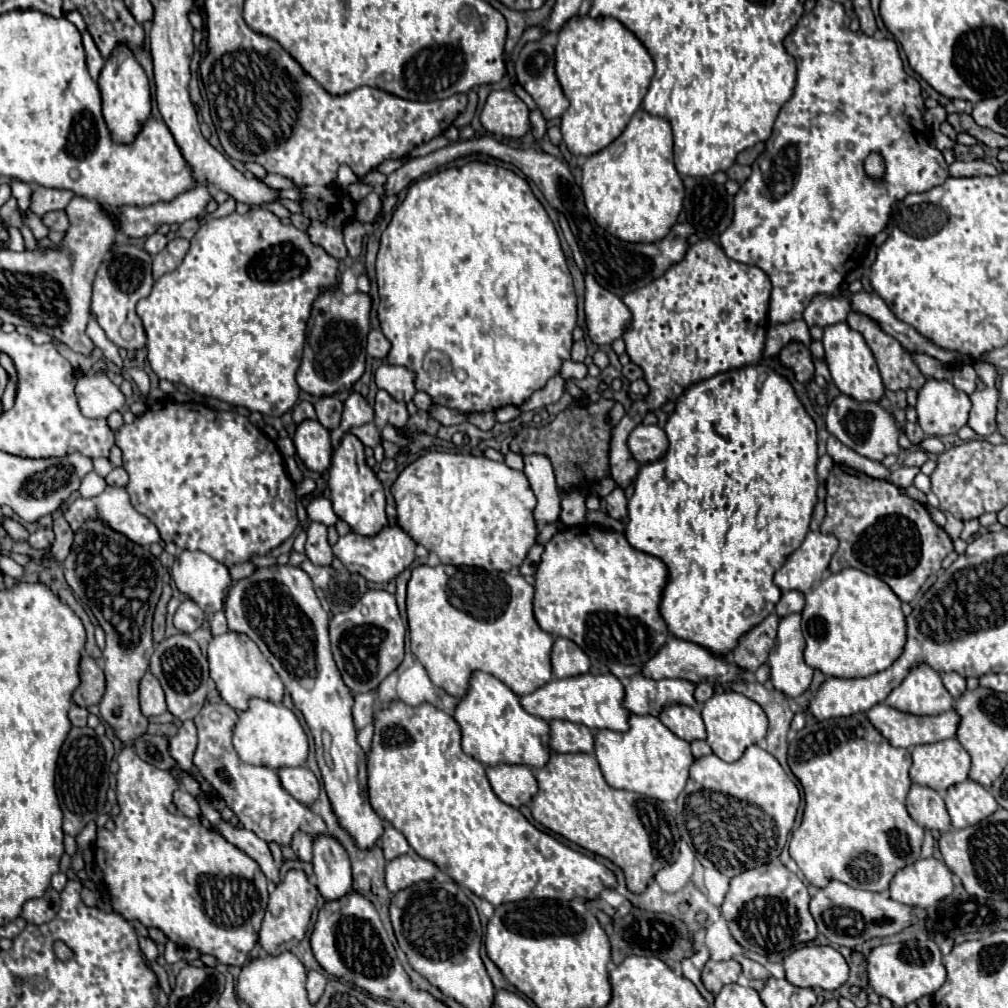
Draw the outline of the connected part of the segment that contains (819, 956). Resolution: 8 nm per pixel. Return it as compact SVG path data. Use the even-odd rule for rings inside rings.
M807 945L783 959L787 981L797 987L835 991L849 979L845 957L831 945Z

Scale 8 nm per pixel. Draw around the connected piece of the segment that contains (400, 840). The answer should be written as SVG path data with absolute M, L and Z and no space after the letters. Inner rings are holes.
M393 827L385 829L385 833L381 835L379 845L381 845L387 861L391 861L391 859L395 859L395 857L401 857L401 855L405 855L405 853L409 851L407 839L405 839L397 829L393 829Z

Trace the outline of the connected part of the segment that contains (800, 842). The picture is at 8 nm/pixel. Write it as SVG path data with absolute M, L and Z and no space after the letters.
M867 713L807 723L789 743L787 761L805 791L803 823L791 833L789 853L809 883L823 887L837 879L855 889L881 893L889 889L889 883L899 869L905 869L919 859L923 827L917 825L905 809L905 797L911 787L911 753L893 747L871 725Z

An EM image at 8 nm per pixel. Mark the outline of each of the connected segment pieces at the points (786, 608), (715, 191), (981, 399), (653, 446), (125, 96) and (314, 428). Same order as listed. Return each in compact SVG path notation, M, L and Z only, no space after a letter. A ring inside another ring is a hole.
M785 591L777 603L775 613L779 613L779 617L787 617L791 613L801 613L803 605L805 605L805 599L801 591Z
M683 177L683 185L683 209L687 213L687 223L695 227L699 239L717 241L723 229L731 225L733 197L723 185L705 177Z
M975 363L975 371L981 377L981 381L987 385L985 391L975 391L971 395L971 413L969 413L969 427L981 435L981 437L989 437L991 433L997 431L997 423L995 423L995 415L997 415L997 389L995 389L995 381L997 381L997 369L993 365L987 363Z
M637 425L629 435L629 449L641 465L659 461L667 453L667 445L667 435L659 425Z
M119 45L107 59L97 83L103 99L103 117L111 133L111 139L115 143L135 141L135 137L139 135L139 129L143 129L145 121L151 115L151 93L149 93L147 75L141 69L141 65L135 61L133 51Z
M307 419L299 423L293 443L297 449L297 457L307 469L315 473L323 473L329 469L331 455L333 455L331 437L329 431L323 425L319 425L319 421Z

